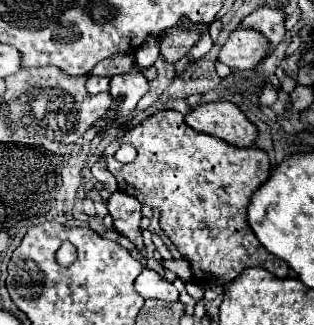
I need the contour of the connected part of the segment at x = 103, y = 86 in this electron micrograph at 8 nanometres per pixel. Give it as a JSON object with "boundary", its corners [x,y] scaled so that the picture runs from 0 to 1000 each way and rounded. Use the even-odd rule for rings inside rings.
{"boundary":[[[283,231],[277,237],[277,280],[283,286],[322,286],[322,280],[347,280],[347,237],[309,237],[309,231]]]}

